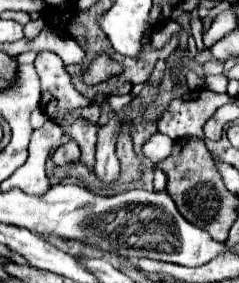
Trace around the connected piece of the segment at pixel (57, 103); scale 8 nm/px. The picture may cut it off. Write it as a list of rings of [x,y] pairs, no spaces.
[[[57,54],[37,56],[35,68],[41,78],[41,108],[51,120],[61,122],[63,114],[73,108],[89,106],[87,98],[73,88],[71,76],[65,72],[65,64]]]

